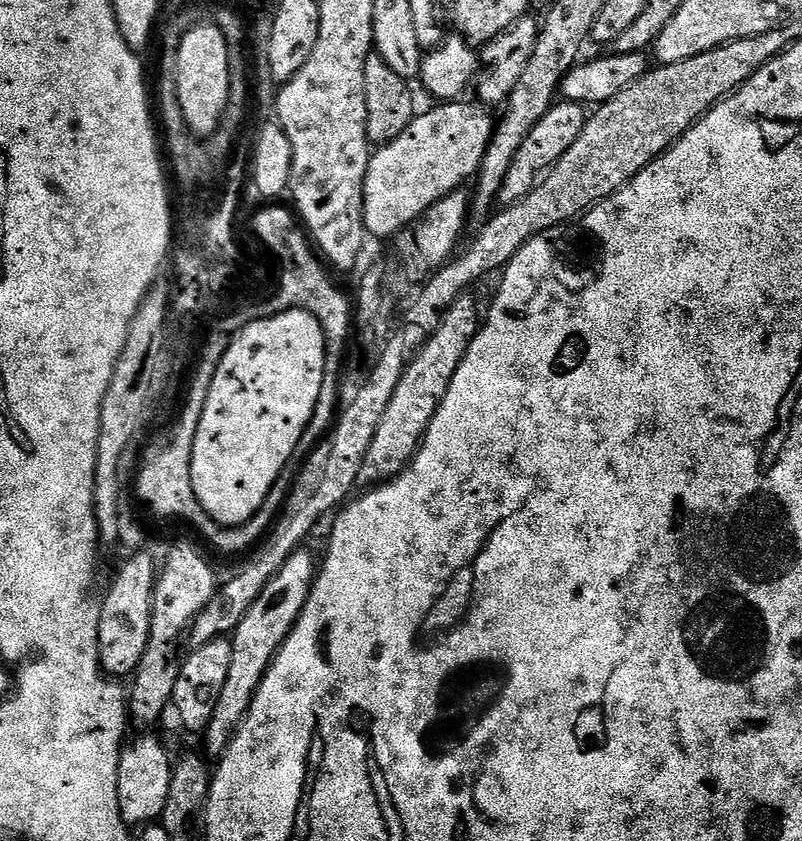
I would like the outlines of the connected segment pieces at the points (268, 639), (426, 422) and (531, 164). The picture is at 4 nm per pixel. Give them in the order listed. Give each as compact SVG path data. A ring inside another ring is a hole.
M307 550L290 554L282 570L278 570L278 574L274 574L274 578L266 582L266 590L258 594L258 602L254 602L254 606L246 610L246 618L238 622L236 631L230 637L232 642L230 674L226 674L226 686L222 686L218 706L214 706L214 718L210 718L207 728L202 733L205 748L203 751L209 757L210 755L213 758L223 756L224 751L228 749L228 743L236 737L236 729L244 720L244 715L250 710L262 678L267 674L274 657L280 653L280 648L292 633L292 628L298 622L310 598L312 582L316 578L317 571L317 557L315 560Z
M465 294L446 310L442 318L442 326L434 330L430 342L422 346L420 353L402 374L402 382L394 389L394 398L390 398L390 406L386 406L386 414L374 434L374 442L370 442L370 450L366 450L366 458L362 458L362 470L358 473L358 485L361 489L371 490L389 480L396 479L408 469L420 443L428 433L430 422L434 422L434 414L442 406L442 398L446 398L446 390L450 390L450 382L454 374L458 374L458 366L462 366L462 358L470 350L474 338L480 332L482 308Z
M571 102L553 104L546 118L542 118L542 122L538 122L538 126L530 130L530 138L522 142L518 154L514 154L514 162L510 162L510 171L506 173L506 182L502 182L499 203L507 206L526 198L526 194L533 192L545 174L556 165L558 158L562 158L562 154L566 154L566 150L574 146L578 134L582 134L585 119L586 112L581 105Z

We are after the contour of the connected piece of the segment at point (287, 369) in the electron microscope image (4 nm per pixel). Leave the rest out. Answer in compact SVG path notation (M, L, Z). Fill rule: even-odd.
M303 310L277 312L268 315L264 320L252 320L247 326L241 328L229 342L226 354L214 374L214 382L210 382L206 406L200 415L198 434L194 434L194 446L192 447L192 485L194 486L194 494L198 498L202 510L206 510L206 514L214 524L238 527L240 524L246 523L247 520L251 520L252 516L266 502L271 488L276 485L276 479L282 474L282 468L286 466L287 460L294 454L299 440L304 437L305 430L311 425L312 415L318 406L318 398L324 381L324 357L324 331L322 326L318 322L318 318L314 318L314 314Z

